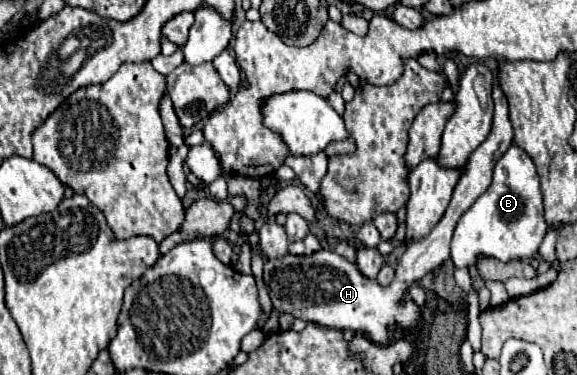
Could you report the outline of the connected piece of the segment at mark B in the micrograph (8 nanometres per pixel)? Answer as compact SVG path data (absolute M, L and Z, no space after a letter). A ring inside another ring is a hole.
M511 145L505 155L497 161L493 171L493 183L489 189L461 215L457 221L453 239L451 239L451 261L455 267L473 267L483 257L499 259L501 263L509 263L515 259L531 259L535 257L549 225L543 215L543 199L541 199L541 187L539 187L539 175L535 169L535 163L531 157L517 145Z

